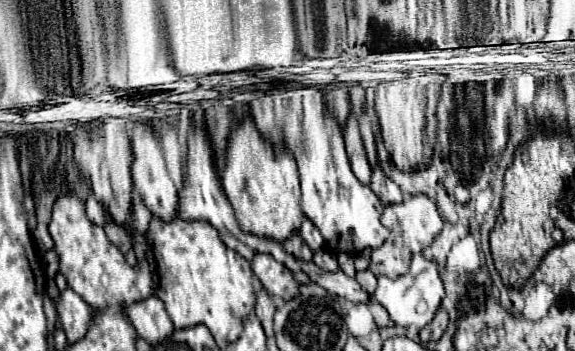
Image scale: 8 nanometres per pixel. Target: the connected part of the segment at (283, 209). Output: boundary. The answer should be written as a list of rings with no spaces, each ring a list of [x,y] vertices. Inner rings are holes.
[[[245,119],[245,133],[229,137],[227,167],[221,175],[221,185],[243,231],[275,241],[285,241],[299,231],[303,211],[299,205],[301,191],[295,159],[287,151],[275,153],[273,145],[255,129],[253,119]]]

